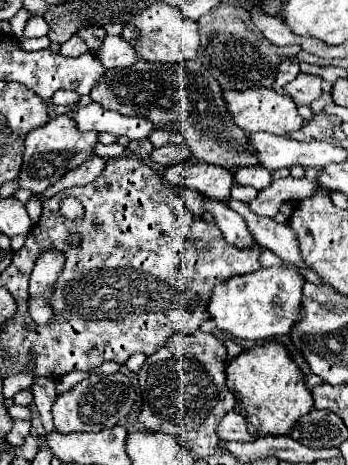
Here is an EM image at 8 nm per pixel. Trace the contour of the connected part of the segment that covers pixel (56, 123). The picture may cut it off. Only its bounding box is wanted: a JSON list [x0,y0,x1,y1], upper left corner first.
[19,115,97,193]

